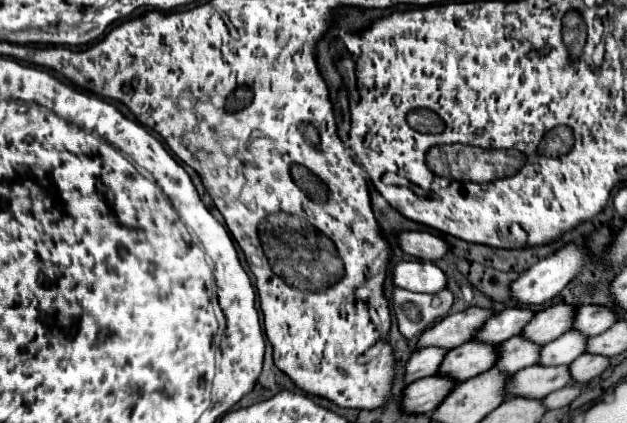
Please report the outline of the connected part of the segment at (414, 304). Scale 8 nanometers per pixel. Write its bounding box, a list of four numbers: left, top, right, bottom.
[392,286,454,338]

